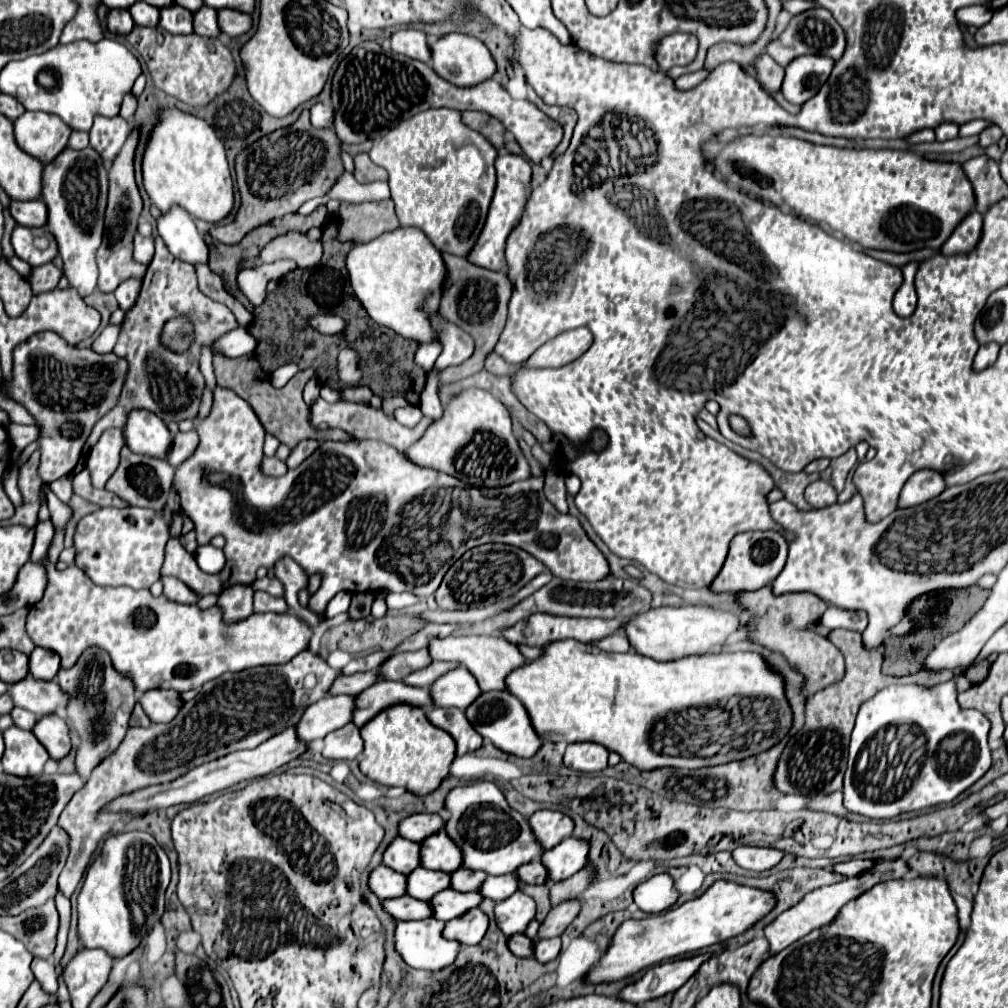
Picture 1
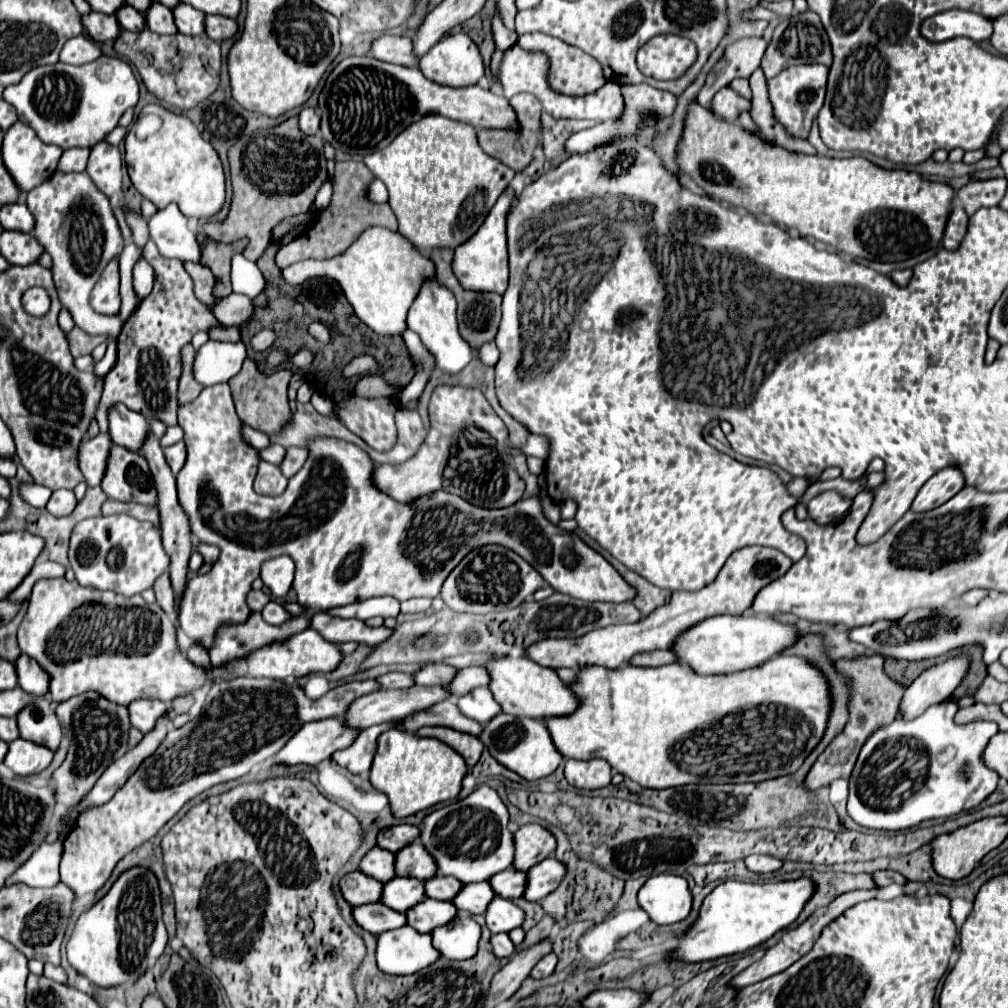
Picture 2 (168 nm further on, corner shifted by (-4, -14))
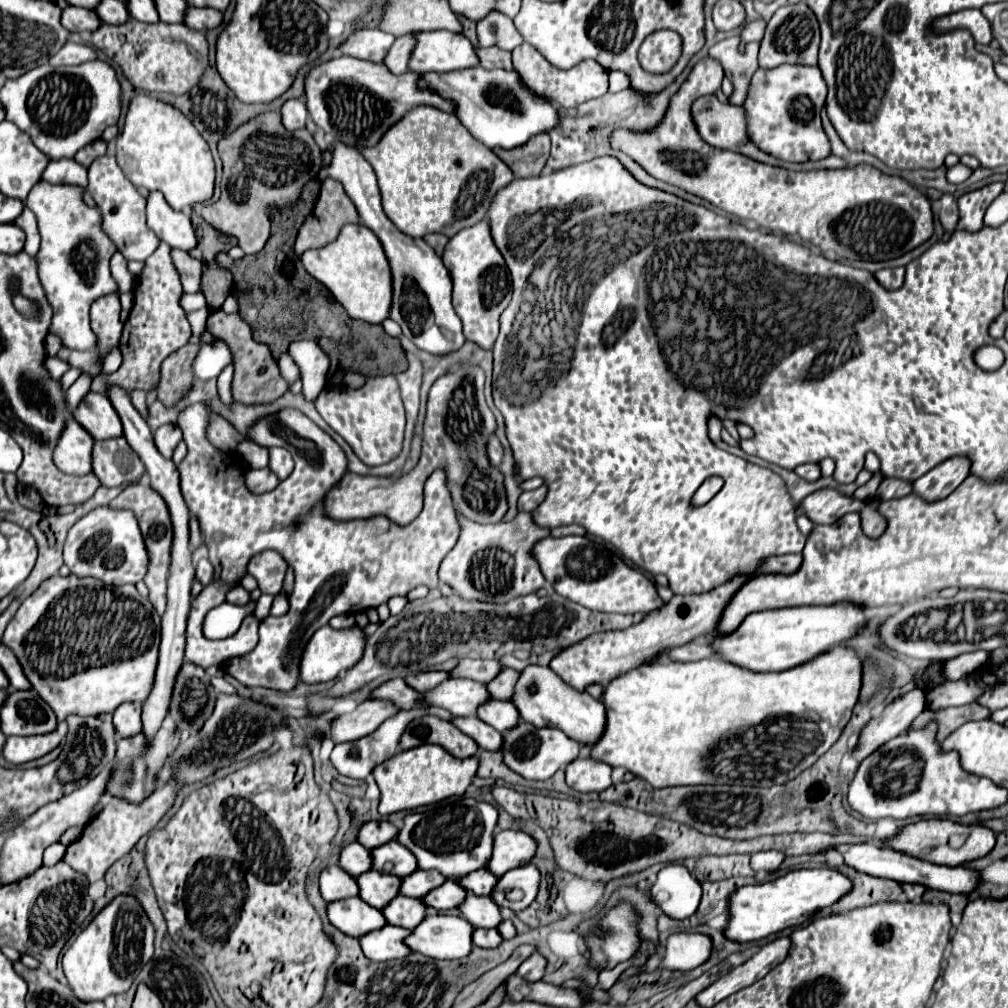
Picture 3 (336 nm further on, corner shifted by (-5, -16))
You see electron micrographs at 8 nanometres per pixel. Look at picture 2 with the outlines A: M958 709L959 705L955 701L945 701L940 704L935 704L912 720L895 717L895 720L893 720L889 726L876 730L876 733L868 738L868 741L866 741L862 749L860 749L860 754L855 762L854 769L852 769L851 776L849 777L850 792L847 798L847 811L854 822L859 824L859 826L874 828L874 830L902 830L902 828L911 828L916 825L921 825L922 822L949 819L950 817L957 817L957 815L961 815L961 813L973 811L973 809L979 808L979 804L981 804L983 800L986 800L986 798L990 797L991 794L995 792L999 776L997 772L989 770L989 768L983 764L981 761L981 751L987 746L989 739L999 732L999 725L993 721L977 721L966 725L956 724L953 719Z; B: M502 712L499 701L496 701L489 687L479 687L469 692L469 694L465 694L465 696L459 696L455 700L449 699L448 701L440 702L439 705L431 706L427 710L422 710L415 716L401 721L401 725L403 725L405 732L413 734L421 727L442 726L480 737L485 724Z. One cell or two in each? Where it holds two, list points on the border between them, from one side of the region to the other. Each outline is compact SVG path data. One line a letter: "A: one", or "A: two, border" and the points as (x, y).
A: one
B: two, border (455, 699), (457, 707), (467, 717), (472, 717), (483, 726)

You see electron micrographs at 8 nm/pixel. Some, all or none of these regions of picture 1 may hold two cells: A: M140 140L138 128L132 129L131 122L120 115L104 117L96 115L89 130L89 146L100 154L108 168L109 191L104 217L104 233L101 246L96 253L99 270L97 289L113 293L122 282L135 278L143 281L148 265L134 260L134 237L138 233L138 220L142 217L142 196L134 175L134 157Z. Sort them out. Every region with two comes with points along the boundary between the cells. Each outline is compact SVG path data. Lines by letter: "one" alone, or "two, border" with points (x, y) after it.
A: two, border (132, 129), (120, 149), (108, 168)

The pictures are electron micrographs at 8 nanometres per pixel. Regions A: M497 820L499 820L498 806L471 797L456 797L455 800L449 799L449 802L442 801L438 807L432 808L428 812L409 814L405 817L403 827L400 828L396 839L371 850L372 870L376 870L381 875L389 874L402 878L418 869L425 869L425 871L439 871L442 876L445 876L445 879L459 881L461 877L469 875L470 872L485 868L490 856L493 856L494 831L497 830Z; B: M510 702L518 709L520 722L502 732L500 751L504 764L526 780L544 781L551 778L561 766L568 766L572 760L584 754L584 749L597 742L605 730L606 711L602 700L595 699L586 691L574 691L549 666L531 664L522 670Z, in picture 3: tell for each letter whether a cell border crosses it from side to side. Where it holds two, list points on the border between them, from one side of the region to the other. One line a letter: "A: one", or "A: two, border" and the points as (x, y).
A: two, border (396, 838), (413, 855), (418, 868)
B: two, border (520, 721), (528, 721), (537, 726), (557, 727), (576, 740), (583, 749)

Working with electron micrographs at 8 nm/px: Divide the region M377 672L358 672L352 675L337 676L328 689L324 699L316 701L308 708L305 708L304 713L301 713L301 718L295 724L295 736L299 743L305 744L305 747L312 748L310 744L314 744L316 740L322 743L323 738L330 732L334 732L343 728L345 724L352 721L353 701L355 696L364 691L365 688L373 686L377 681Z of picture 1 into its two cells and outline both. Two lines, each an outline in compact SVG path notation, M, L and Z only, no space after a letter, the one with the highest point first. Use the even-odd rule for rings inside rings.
M358 672L352 675L337 676L328 689L328 696L356 696L377 681L377 672Z
M328 696L316 701L295 724L295 736L299 743L312 748L316 740L322 743L323 738L330 732L343 728L352 721L354 696Z

